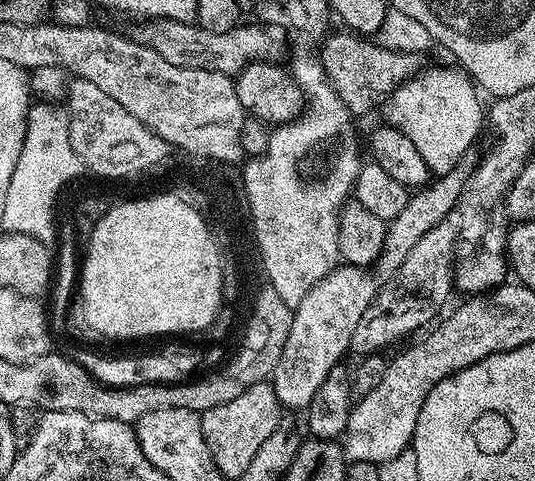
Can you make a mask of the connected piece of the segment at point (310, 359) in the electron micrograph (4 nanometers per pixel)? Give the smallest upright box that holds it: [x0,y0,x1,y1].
[270,154,476,410]

